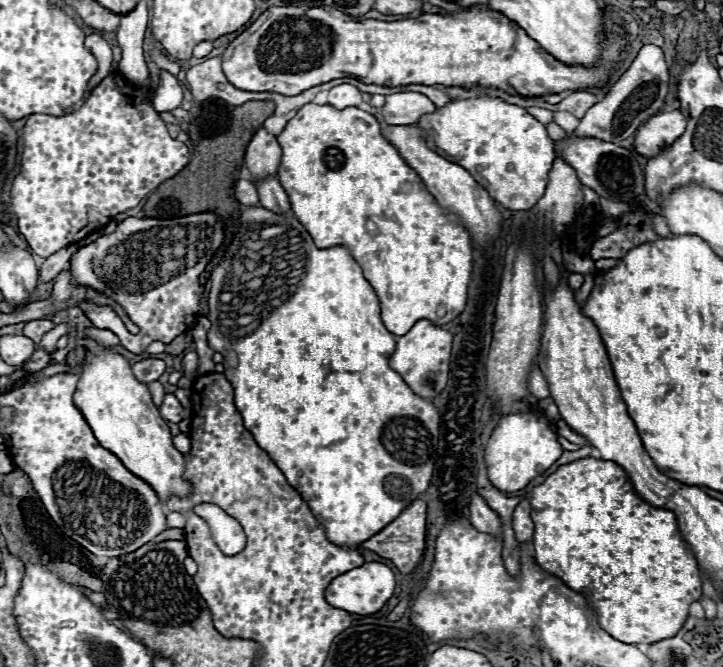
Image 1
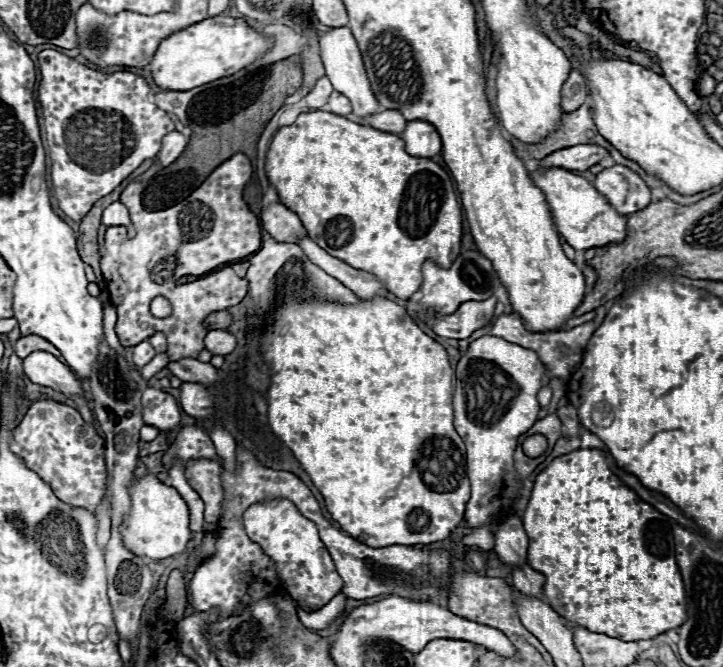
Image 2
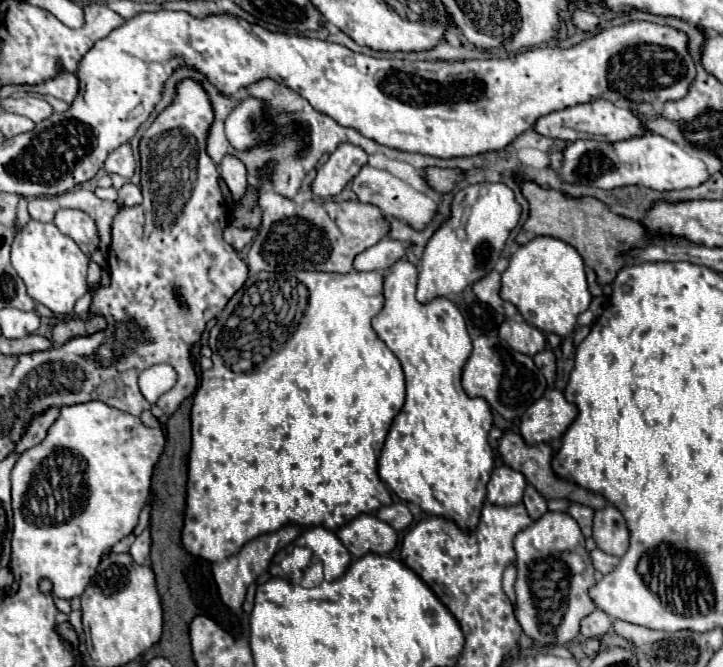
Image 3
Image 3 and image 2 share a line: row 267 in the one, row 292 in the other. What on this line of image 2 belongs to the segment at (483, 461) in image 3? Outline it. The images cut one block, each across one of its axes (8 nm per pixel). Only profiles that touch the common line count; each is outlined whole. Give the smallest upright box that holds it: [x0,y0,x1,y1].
[266,110,462,300]

